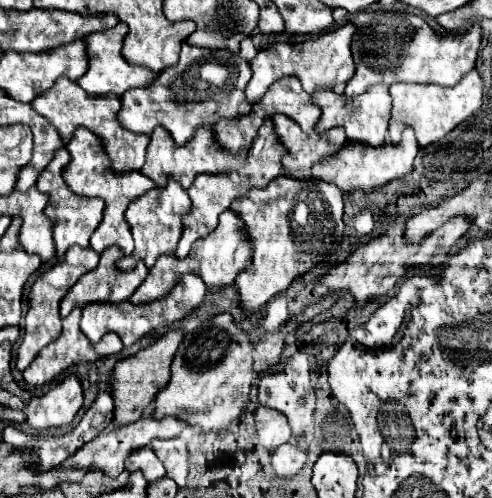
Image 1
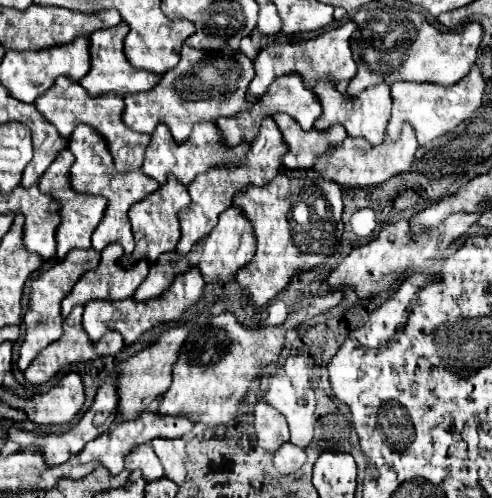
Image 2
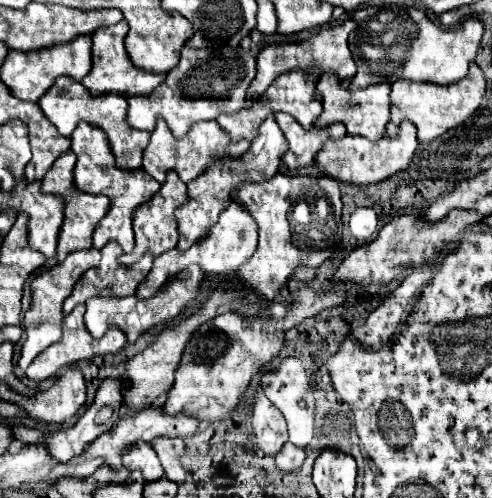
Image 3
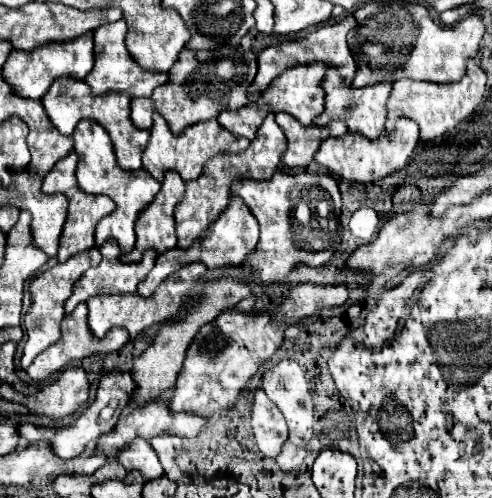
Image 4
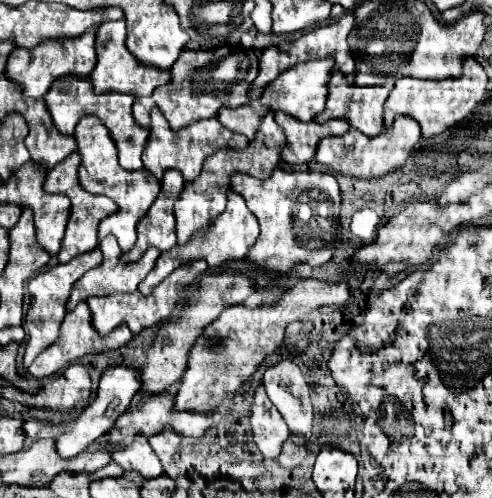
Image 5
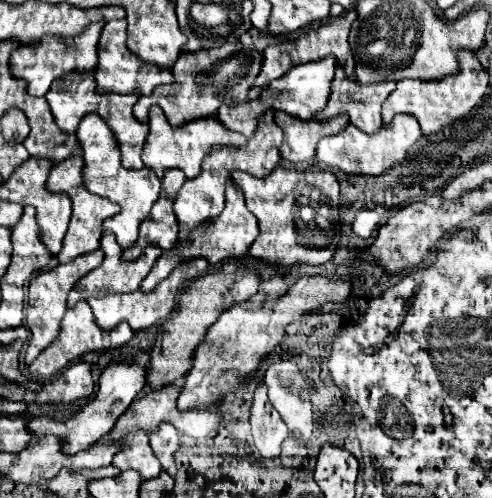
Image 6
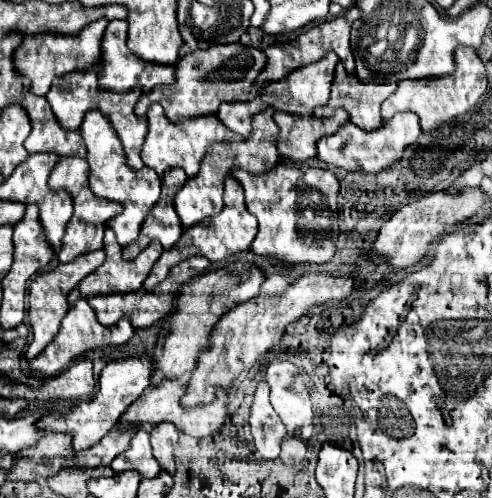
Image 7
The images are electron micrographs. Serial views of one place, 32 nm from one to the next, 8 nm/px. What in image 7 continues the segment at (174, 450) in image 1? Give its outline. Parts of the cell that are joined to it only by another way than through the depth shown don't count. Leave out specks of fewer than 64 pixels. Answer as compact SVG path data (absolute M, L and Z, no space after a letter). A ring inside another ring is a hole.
M168 422L152 426L152 432L150 432L154 456L160 464L160 468L166 470L168 474L174 474L174 454L172 452L178 444L178 436L180 436L180 432Z

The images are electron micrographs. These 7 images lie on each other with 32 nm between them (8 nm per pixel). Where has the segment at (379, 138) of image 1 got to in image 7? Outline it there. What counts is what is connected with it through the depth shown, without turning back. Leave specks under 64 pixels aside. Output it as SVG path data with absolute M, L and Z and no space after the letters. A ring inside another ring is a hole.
M346 72L336 74L332 82L330 100L316 108L316 116L330 116L336 108L344 108L350 114L350 120L364 128L374 130L382 126L380 104L396 90L396 84L380 84L376 80L360 82L356 76Z

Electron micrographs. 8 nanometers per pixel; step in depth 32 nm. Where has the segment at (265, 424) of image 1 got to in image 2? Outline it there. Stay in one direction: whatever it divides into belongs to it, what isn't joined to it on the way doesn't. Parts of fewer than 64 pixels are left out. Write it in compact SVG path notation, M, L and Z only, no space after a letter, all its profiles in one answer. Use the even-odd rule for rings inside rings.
M258 398L254 408L254 430L258 446L262 446L266 452L276 452L276 448L290 438L286 418L264 398Z

